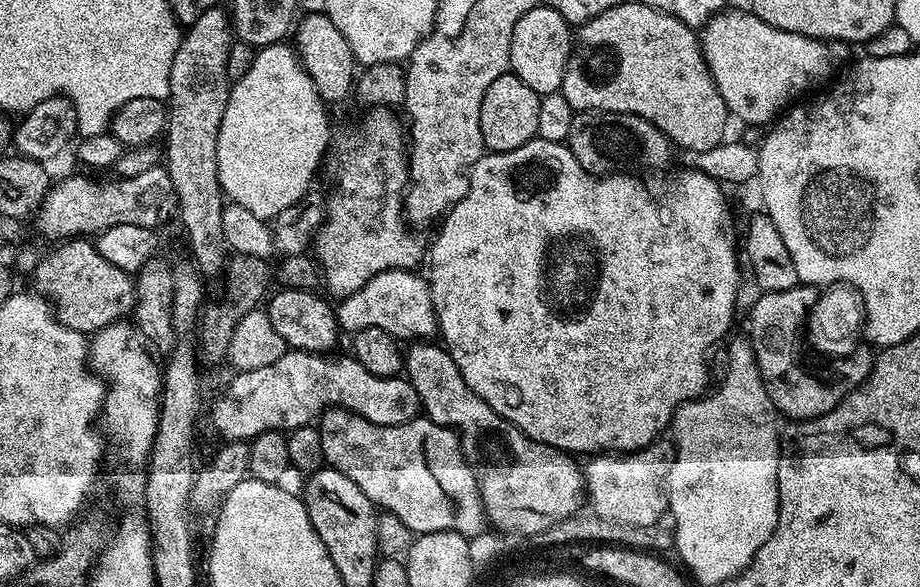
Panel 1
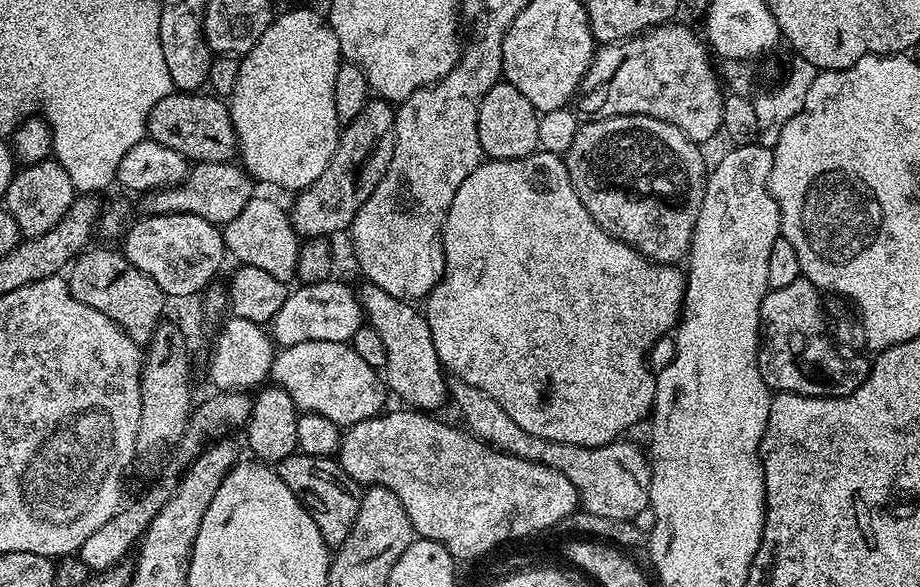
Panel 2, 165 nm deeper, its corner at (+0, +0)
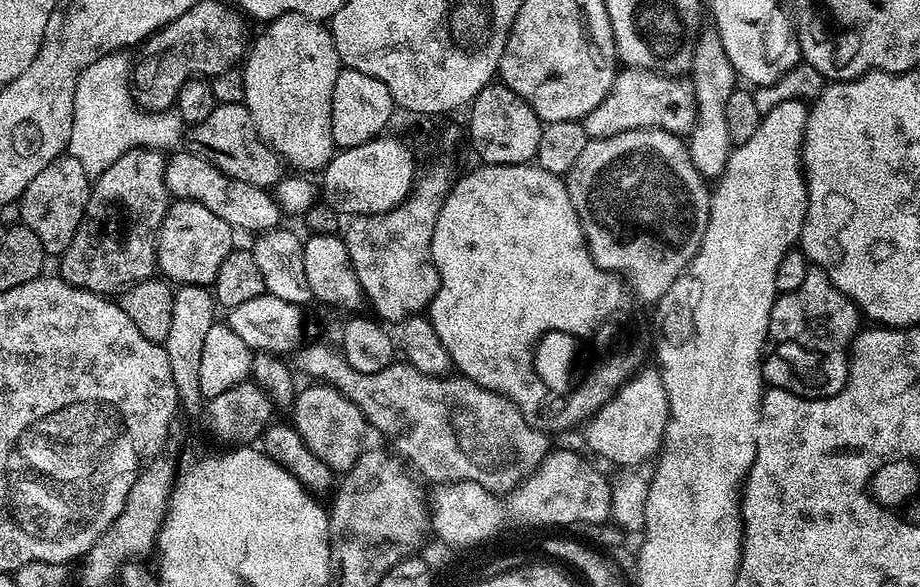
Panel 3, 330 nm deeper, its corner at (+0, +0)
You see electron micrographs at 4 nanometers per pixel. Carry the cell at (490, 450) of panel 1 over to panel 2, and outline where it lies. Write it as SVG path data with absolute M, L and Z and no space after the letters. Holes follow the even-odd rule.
M367 282L361 283L361 288L358 288L358 295L360 298L360 306L364 310L364 318L367 324L367 327L373 328L374 330L378 330L378 335L382 337L382 343L386 345L386 366L382 369L383 379L386 381L387 391L397 396L400 400L405 400L407 407L412 410L419 410L425 414L435 413L437 410L435 408L440 408L445 403L446 405L449 403L450 397L448 394L448 380L446 379L446 369L443 364L441 364L440 359L438 358L438 350L434 350L434 338L430 334L430 326L428 325L427 315L423 311L420 312L415 303L411 300L403 300L402 298L394 298L394 294L386 294L386 290L382 290L378 287L377 284L369 284Z

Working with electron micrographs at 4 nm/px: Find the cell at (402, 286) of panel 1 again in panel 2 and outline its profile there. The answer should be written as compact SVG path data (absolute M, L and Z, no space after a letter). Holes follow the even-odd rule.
M329 278L317 284L306 284L289 291L286 302L282 302L282 310L274 314L270 322L270 335L281 349L294 346L295 343L310 342L338 342L347 344L359 328L365 327L364 310L360 306L359 295L352 292L344 284L339 284L336 278Z

